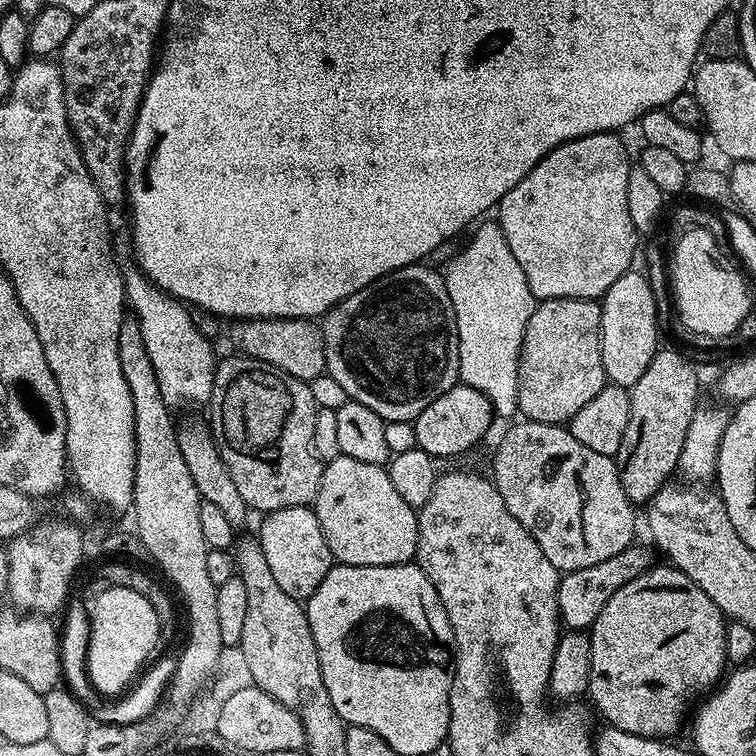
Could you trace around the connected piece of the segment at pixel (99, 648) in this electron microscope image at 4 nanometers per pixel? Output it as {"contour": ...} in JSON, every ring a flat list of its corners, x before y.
{"contour":[[118,587,101,589,92,602,90,600,87,670,97,693,112,696,115,692,123,693,153,659,152,651,161,643,160,626,154,607,142,594]]}

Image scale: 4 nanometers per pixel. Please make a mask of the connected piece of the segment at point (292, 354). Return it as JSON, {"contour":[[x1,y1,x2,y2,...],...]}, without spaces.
{"contour":[[315,319,307,320,242,320,235,325,232,336,243,355,266,362,286,374,305,382,311,382,326,372,326,350,321,325]]}

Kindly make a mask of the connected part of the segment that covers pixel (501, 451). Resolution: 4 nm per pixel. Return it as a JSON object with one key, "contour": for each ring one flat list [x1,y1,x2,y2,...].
{"contour":[[530,419,520,423,524,424,514,425,501,438,500,445,492,456,490,479,498,494,502,494,506,510,510,510,510,514,522,522,534,542,538,542,542,554,550,558,550,566,557,568,561,574,586,570,586,566,606,562,606,558,614,558,614,554,633,547,637,509,632,500,626,498,626,490,622,490,620,471,616,469,615,459,582,446,582,442,578,442,578,438,574,438,567,427]]}

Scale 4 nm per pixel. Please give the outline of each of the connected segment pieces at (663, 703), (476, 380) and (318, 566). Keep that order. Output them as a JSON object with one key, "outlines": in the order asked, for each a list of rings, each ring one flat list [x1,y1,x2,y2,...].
{"outlines":[[[671,566,663,567,648,568,638,574,634,582,626,582,626,586,602,606,602,614,598,614,588,632,590,682,586,696,592,699,591,707,596,707,611,727,649,738,668,738,671,732,678,731,688,699,695,692,704,694,719,685,728,660,724,613,686,574]],[[481,223,469,244,447,264,443,273,444,285,454,306,458,358,460,359,459,383,478,390,492,404,497,417,517,411,518,358,526,322,536,309,537,299,532,295,530,282,518,266,518,258,502,234,499,223]],[[290,506,286,510,269,512,263,517,258,531,262,554,270,566,270,574,290,598,307,602,322,586,322,578,334,567,332,551,320,529,315,511,308,506]]]}

